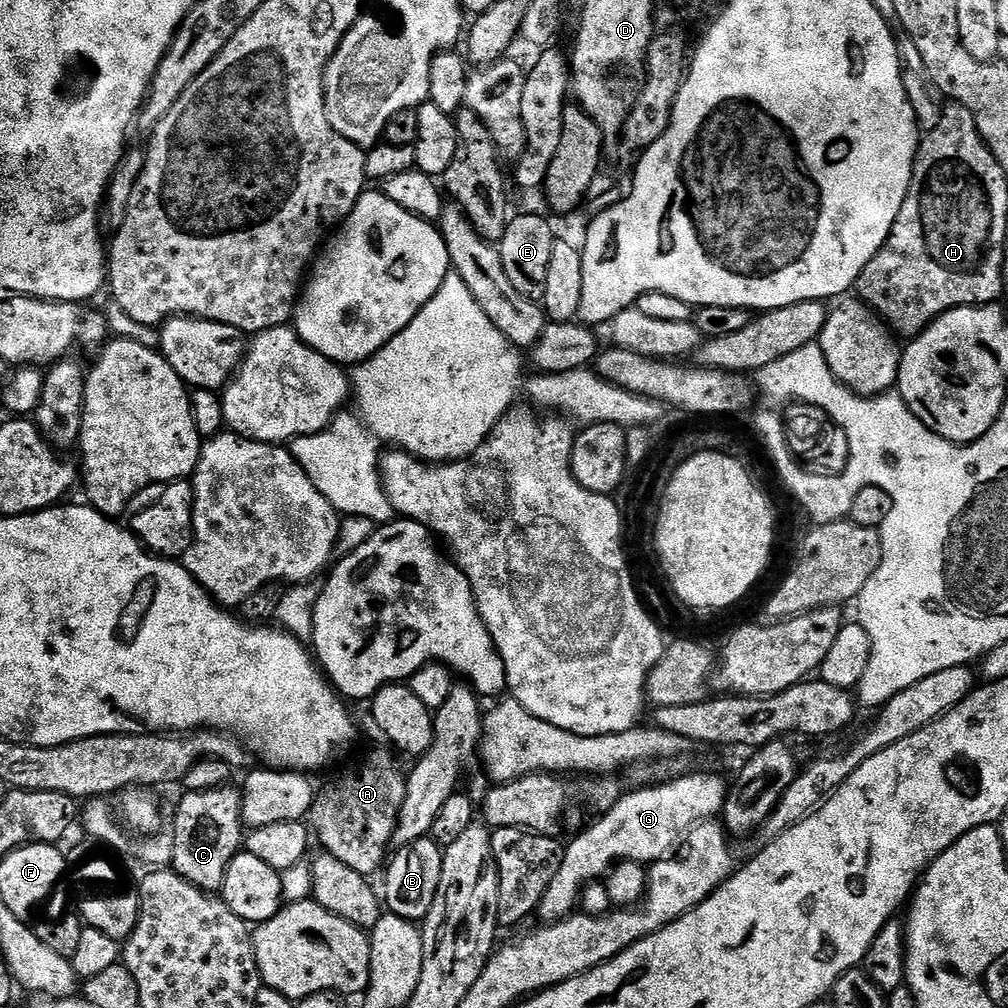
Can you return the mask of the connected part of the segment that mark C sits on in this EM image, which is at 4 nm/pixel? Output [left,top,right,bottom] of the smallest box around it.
[171,786,246,894]

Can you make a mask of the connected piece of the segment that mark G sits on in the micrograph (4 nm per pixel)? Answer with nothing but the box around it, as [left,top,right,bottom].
[538,776,730,922]

